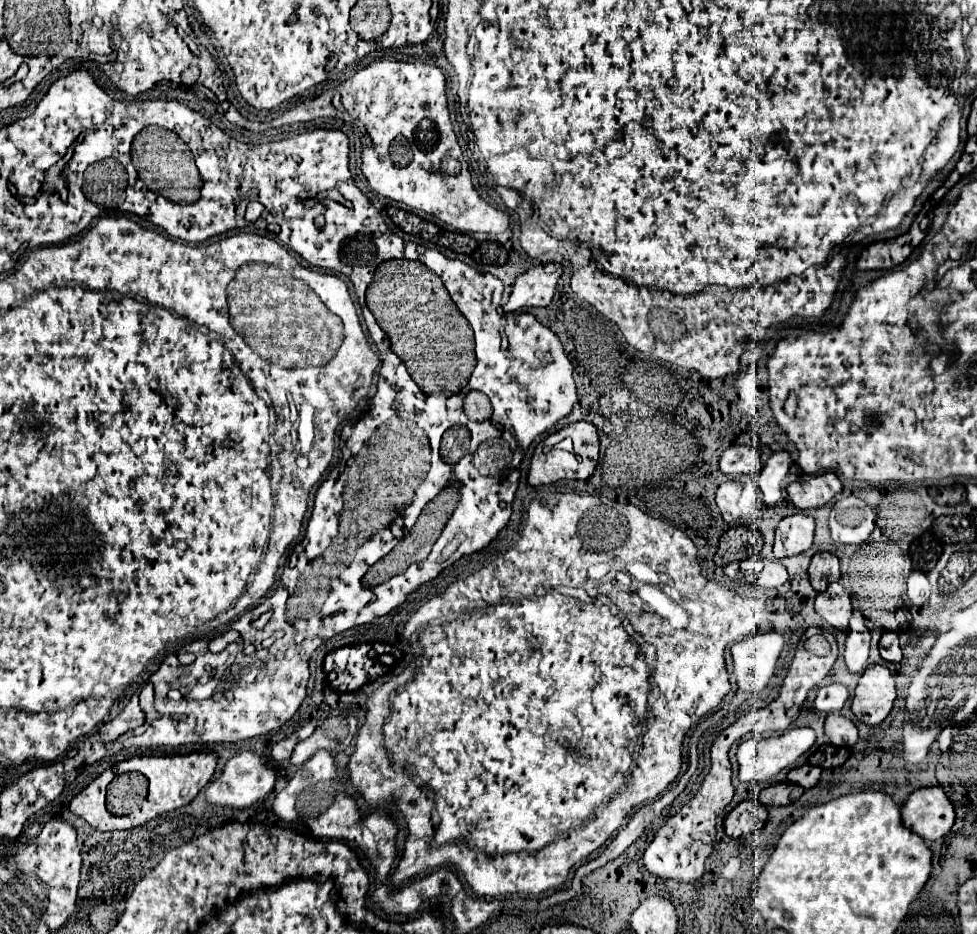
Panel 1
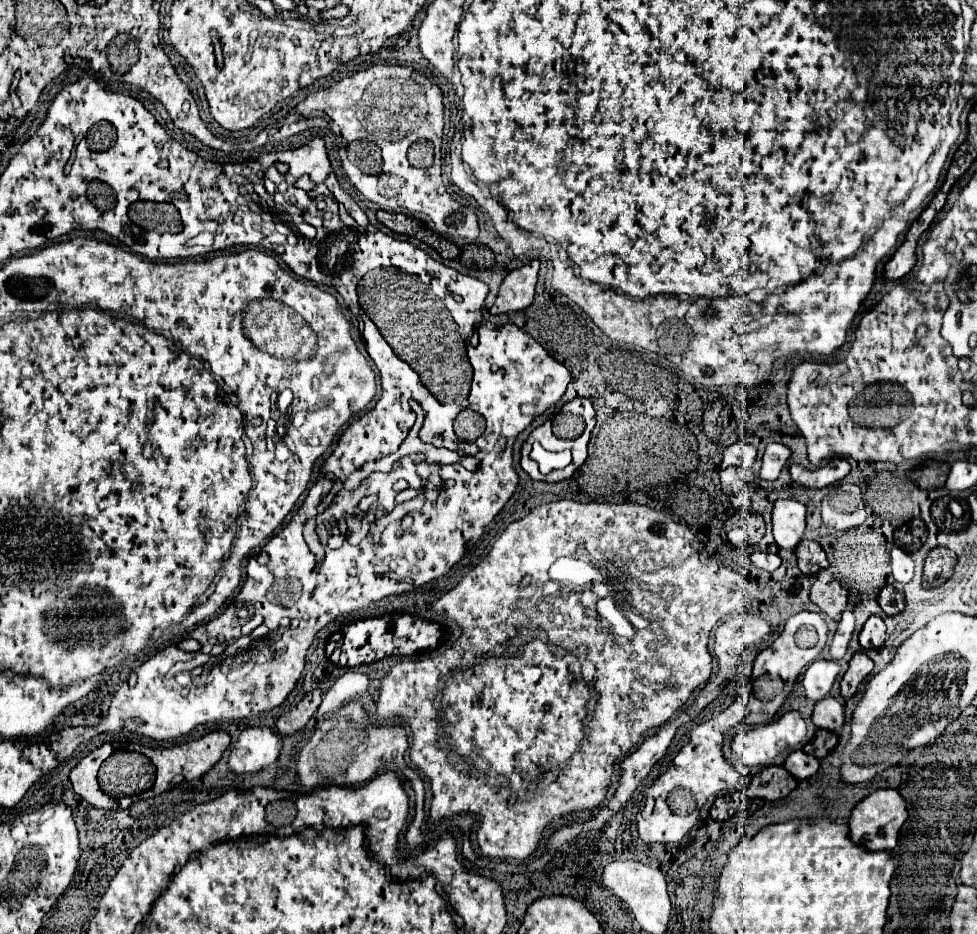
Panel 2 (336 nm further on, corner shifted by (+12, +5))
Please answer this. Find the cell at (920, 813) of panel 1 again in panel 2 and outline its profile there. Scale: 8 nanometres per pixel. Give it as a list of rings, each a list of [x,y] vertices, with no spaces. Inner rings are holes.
[[[893,788],[877,790],[877,792],[869,794],[867,798],[863,798],[851,812],[851,818],[849,818],[851,838],[867,850],[893,850],[897,844],[897,838],[899,838],[899,830],[905,824],[907,816],[909,816],[907,804],[897,790],[893,790]]]

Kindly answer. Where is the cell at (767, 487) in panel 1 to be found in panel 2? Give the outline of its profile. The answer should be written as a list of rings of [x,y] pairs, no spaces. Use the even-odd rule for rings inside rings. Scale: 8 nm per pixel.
[[[769,444],[763,454],[763,466],[759,470],[761,480],[777,480],[781,468],[789,462],[791,450],[783,444]]]

